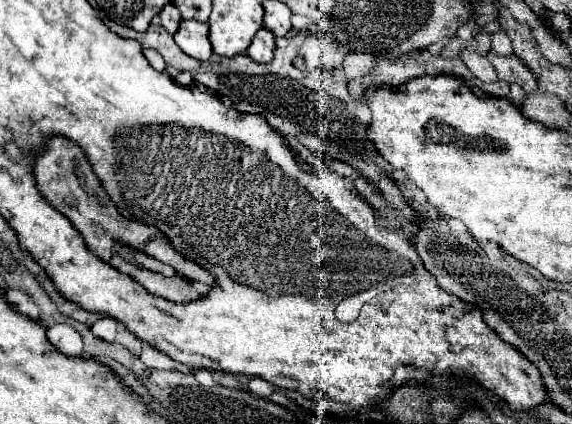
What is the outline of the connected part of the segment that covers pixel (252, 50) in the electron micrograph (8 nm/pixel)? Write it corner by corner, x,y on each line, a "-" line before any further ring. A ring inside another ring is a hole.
260,29
252,39
252,45
248,47
248,55
256,63
270,63
274,57
274,49
276,49
274,35
268,29

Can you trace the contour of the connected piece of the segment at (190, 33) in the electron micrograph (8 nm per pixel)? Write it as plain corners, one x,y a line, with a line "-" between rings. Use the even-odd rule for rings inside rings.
194,19
182,21
180,29
174,33
174,41
178,47
198,61
206,61
212,55
212,45
208,41
208,25
198,23

